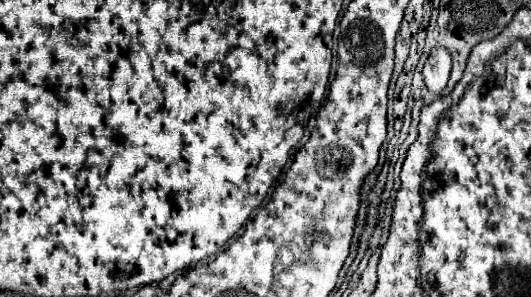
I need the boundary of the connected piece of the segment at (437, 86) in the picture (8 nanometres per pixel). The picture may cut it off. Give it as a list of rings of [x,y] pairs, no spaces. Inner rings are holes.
[[[434,48],[424,64],[422,76],[426,82],[426,88],[434,94],[440,94],[446,88],[448,76],[450,76],[450,54],[444,48]]]

